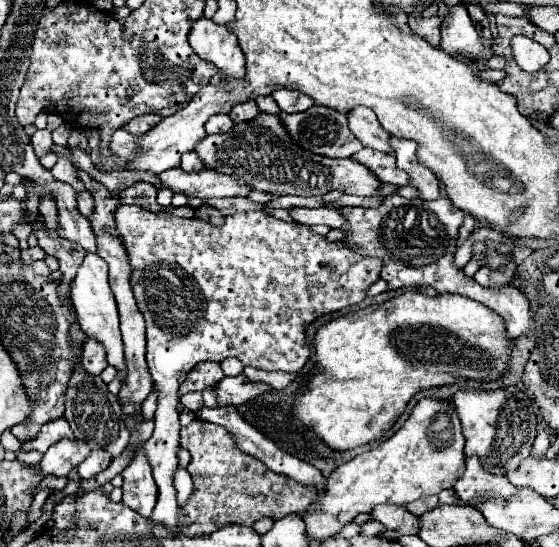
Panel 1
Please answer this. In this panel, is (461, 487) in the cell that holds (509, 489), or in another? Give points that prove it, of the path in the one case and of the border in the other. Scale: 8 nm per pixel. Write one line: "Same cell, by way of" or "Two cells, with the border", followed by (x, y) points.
Same cell, by way of (474, 485)

